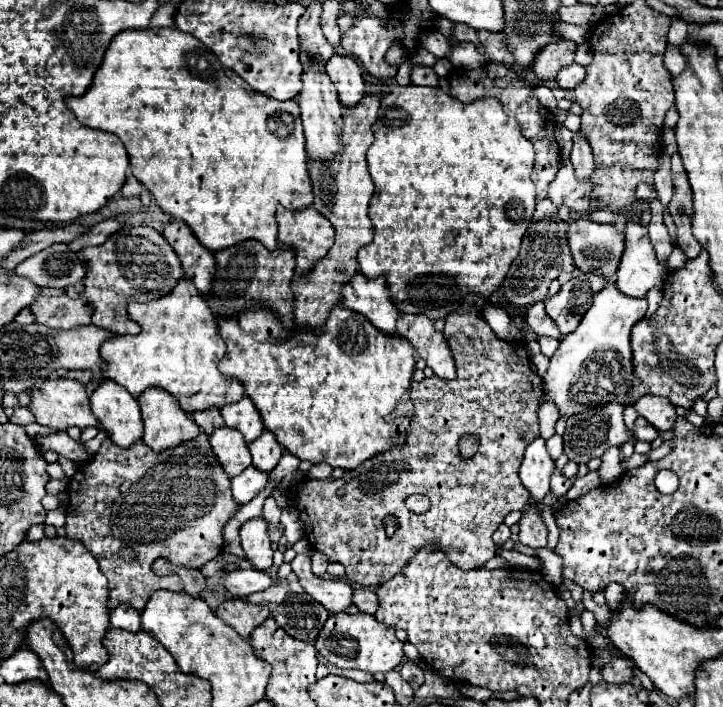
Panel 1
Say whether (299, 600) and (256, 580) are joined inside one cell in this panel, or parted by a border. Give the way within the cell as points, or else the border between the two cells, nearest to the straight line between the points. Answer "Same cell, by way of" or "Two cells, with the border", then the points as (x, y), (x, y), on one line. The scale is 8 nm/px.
Two cells, with the border (243, 598), (246, 598), (248, 595), (251, 595), (252, 593), (265, 591), (266, 589), (268, 589), (268, 587), (276, 586), (282, 579)

